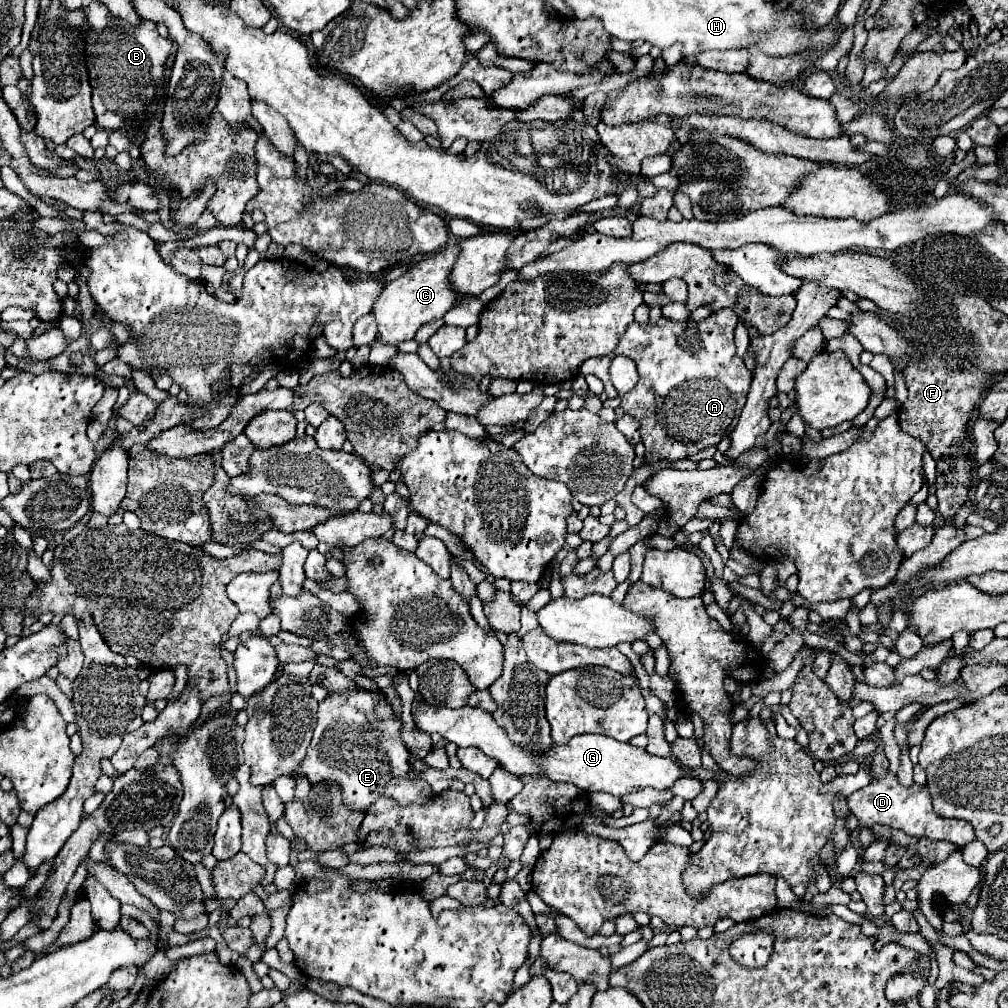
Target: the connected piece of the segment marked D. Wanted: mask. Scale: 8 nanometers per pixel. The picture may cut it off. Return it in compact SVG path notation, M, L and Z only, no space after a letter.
M886 775L880 781L870 781L870 785L854 791L848 797L850 811L858 817L862 827L872 827L874 823L890 825L894 829L902 829L908 835L914 837L928 837L934 841L950 841L958 849L962 849L966 843L974 841L974 829L968 821L962 819L944 819L934 813L932 809L932 797L924 785L912 785L912 787L902 787L896 779L896 775Z

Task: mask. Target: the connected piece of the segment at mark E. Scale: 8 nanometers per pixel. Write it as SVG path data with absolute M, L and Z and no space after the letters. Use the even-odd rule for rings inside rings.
M338 691L328 693L318 705L318 723L312 743L294 775L306 775L310 783L332 781L344 791L344 805L348 809L366 811L380 795L396 799L400 805L426 803L434 791L424 781L408 779L410 763L408 749L400 739L400 723L390 719L378 723L372 715L374 703L382 693L370 691ZM392 779L392 783L390 783Z

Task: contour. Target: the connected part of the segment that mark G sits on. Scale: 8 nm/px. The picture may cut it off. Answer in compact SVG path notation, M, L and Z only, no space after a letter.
M416 697L412 701L412 717L420 731L430 729L426 733L440 733L446 741L456 743L458 747L478 747L514 775L542 775L552 781L572 783L582 791L604 791L622 797L640 787L668 789L678 777L684 775L684 771L672 759L650 755L646 749L634 747L630 743L620 743L606 735L576 735L566 745L554 745L544 753L530 755L510 741L506 731L502 731L502 727L494 723L494 717L490 713L470 705L450 709L446 705L430 705L426 701L418 703Z

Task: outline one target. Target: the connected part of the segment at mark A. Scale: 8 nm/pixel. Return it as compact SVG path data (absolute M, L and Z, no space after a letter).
M722 309L712 313L710 317L702 321L672 321L666 317L660 317L656 323L636 323L632 321L626 335L614 349L614 355L626 355L636 363L638 369L638 383L632 391L618 395L616 387L610 381L610 363L612 357L592 357L582 363L580 373L582 375L596 375L604 383L604 391L608 397L620 397L622 409L636 417L642 427L642 443L646 447L646 459L644 463L660 461L660 459L686 459L688 455L708 447L716 445L720 437L726 437L734 425L738 423L738 415L746 403L746 395L750 391L750 379L752 373L746 369L744 361L736 355L736 345L734 345L734 327L738 323L738 315L730 309Z

